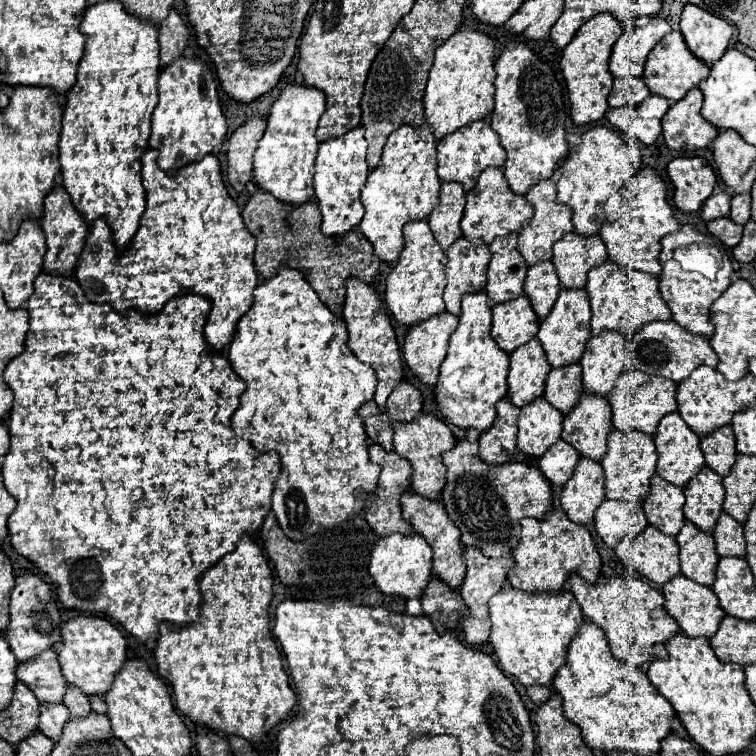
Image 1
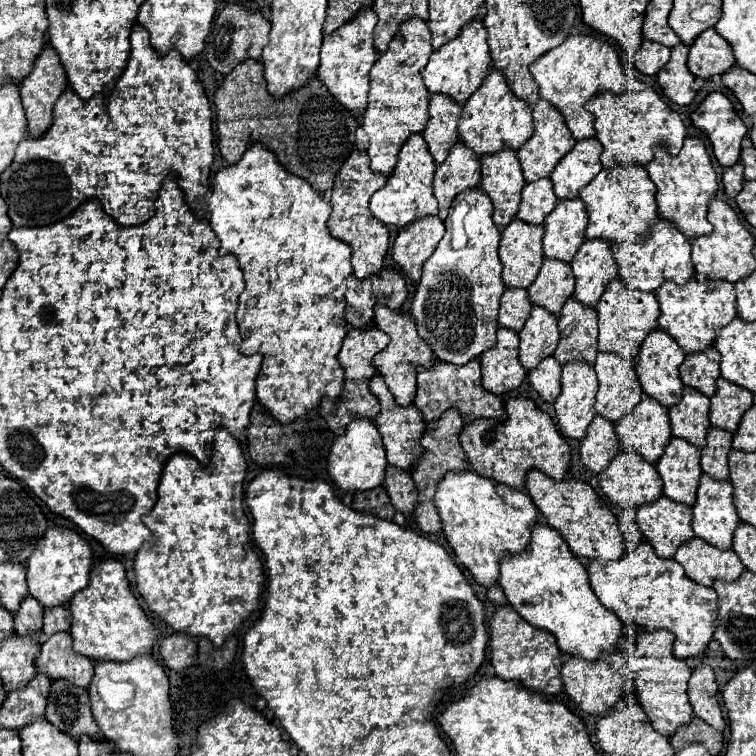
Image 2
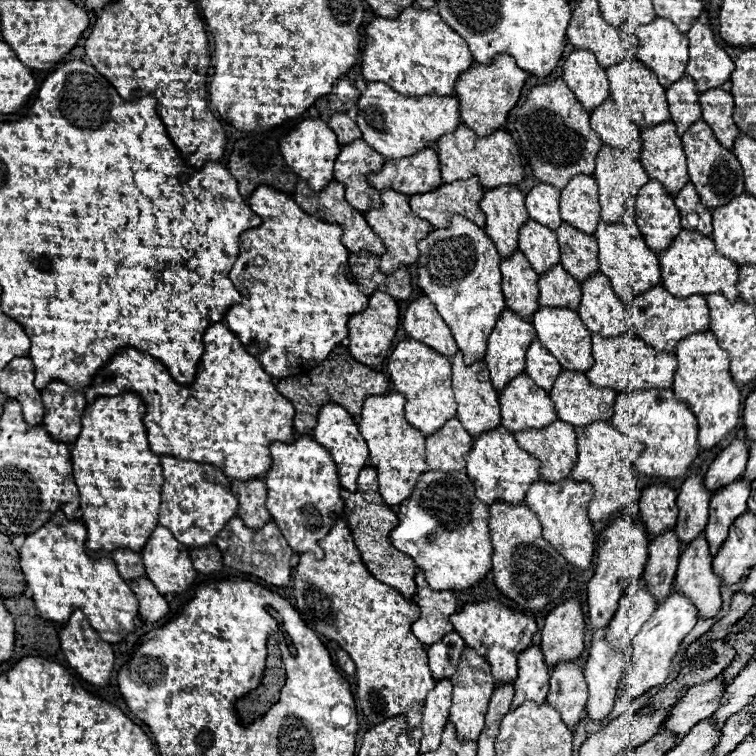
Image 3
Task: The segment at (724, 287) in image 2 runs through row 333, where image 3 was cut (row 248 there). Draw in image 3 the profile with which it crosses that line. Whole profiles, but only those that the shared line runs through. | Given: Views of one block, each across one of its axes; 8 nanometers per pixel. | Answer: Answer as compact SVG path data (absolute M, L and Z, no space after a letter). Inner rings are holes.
M680 230L674 242L658 254L662 264L662 284L670 288L674 296L692 296L692 294L710 294L710 292L724 292L728 300L740 298L740 284L738 284L738 266L722 256L714 240L700 232Z

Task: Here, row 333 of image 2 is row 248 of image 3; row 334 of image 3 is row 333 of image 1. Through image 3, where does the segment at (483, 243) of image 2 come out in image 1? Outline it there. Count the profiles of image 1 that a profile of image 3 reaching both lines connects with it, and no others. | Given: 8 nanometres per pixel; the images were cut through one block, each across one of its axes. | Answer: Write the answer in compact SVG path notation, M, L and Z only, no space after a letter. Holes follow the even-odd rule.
M486 292L468 294L462 298L462 316L456 332L450 336L446 360L440 366L436 384L438 410L458 428L486 432L496 420L496 402L508 392L508 354L496 346L490 338L492 310L488 306Z

